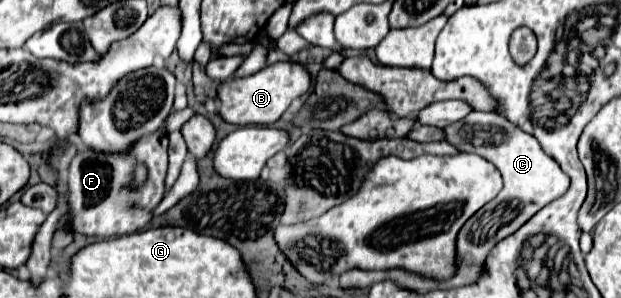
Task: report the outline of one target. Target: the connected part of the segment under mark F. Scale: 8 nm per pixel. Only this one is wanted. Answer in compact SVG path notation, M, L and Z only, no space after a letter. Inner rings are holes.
M157 131L153 135L143 137L137 145L135 151L129 153L129 157L119 157L119 159L111 159L105 157L103 153L89 153L89 151L77 151L77 155L73 157L71 165L69 165L69 209L73 213L73 225L71 229L89 237L97 237L97 239L115 239L127 233L135 233L139 229L143 229L151 217L153 217L153 209L161 203L163 195L165 195L165 173L167 173L167 133L165 131ZM135 163L145 163L149 169L149 179L141 189L135 191L127 191L125 185L129 183L131 171Z

